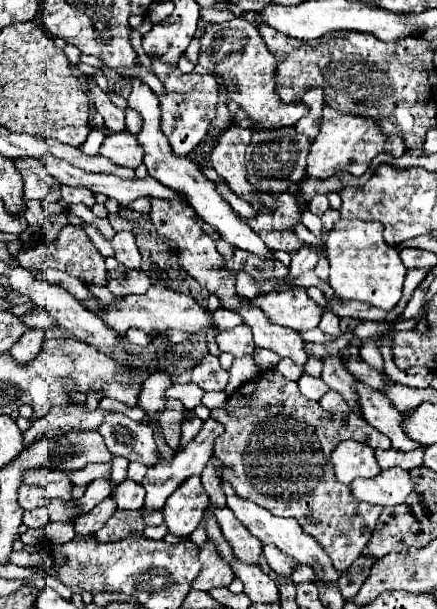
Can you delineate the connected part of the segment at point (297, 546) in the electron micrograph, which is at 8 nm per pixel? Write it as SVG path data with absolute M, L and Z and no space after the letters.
M212 457L212 461L214 461L214 467L216 467L216 477L220 479L222 491L224 491L224 495L226 495L226 499L228 499L228 509L234 511L234 515L244 523L244 527L246 527L254 537L260 539L262 545L274 543L280 551L288 553L290 557L296 557L296 561L300 561L302 565L314 567L318 581L324 581L324 583L336 583L336 581L338 581L340 573L336 573L336 569L332 569L332 563L328 561L328 555L324 553L324 549L320 549L320 545L316 545L316 539L314 539L314 537L310 537L308 533L304 533L302 525L300 525L296 519L276 517L276 515L272 515L270 511L258 507L258 505L252 503L252 501L240 499L240 497L234 493L234 489L222 479L222 461L220 461L218 457Z

